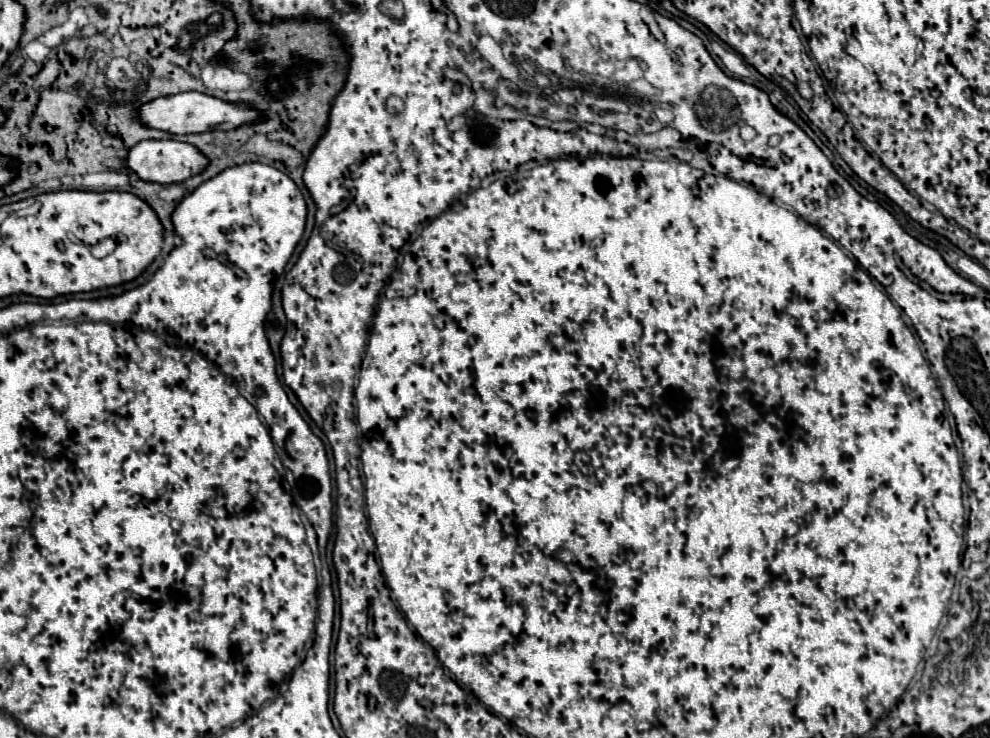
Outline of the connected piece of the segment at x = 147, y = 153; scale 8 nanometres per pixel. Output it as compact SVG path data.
M142 140L128 150L124 158L124 166L130 168L140 180L144 182L158 182L158 184L174 184L184 182L190 176L196 176L206 166L206 158L192 146L176 140Z

